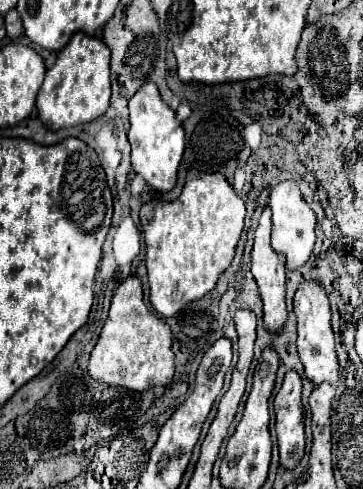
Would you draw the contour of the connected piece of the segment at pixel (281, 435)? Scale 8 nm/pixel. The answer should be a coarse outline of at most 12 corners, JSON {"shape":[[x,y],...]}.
{"shape":[[290,369],[274,399],[280,465],[304,457],[302,379]]}

